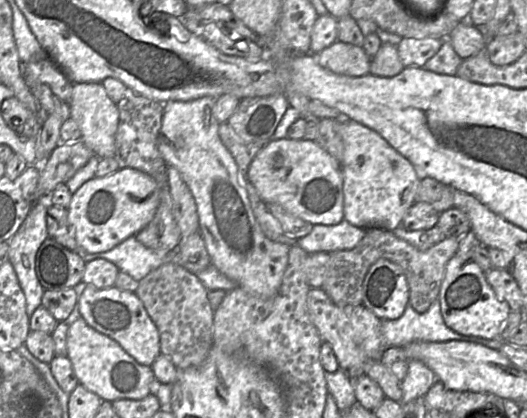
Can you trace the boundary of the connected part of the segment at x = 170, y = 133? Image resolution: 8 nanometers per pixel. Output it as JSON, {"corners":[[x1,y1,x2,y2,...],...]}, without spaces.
{"corners":[[205,96,191,101,164,103,157,139,158,151,167,166,178,170,195,200,199,217,199,233,204,240,212,265,245,291,262,298,271,298,280,288,288,264,290,247,268,239,256,222,235,160,218,135,220,124,212,115,214,102,214,98]]}

